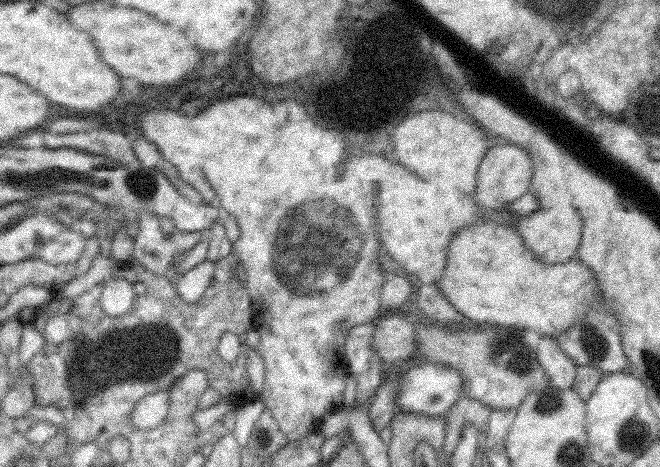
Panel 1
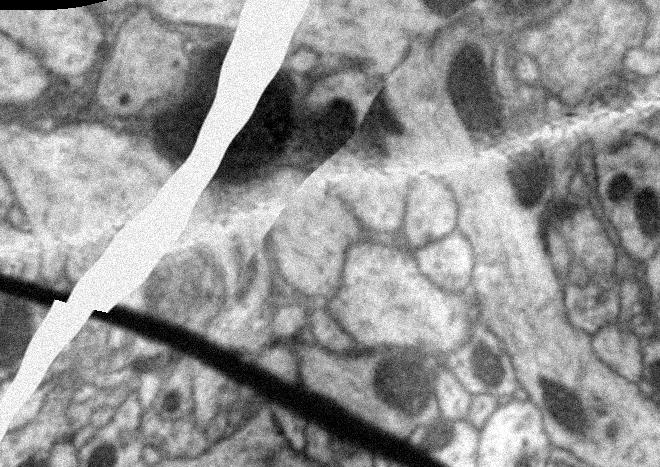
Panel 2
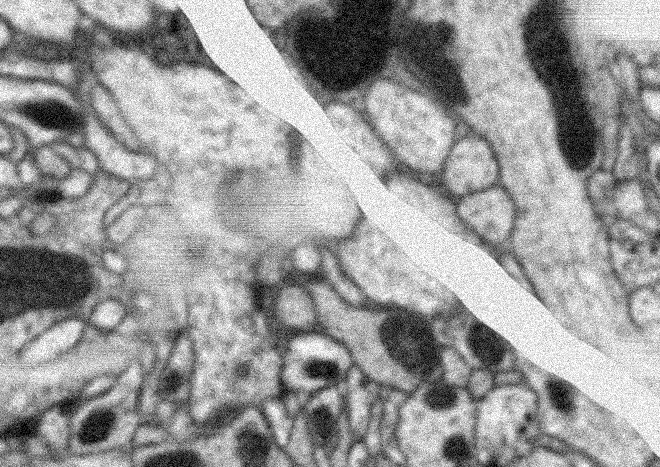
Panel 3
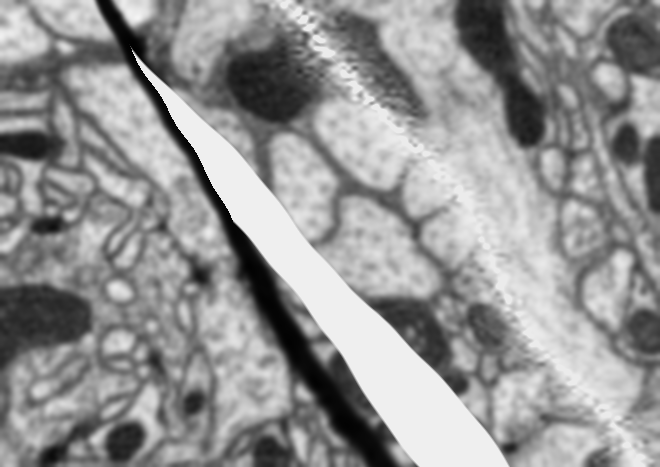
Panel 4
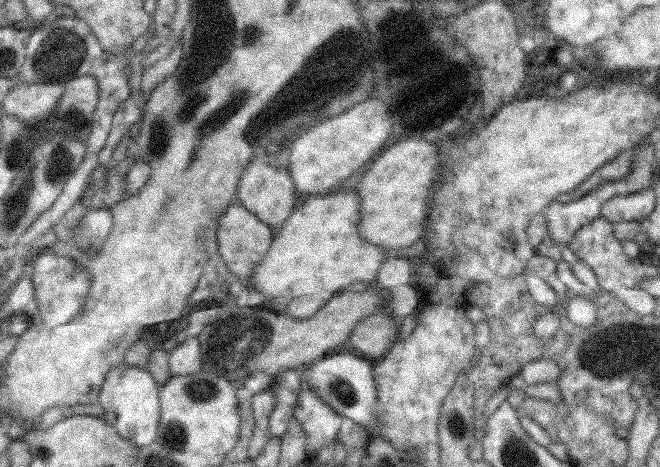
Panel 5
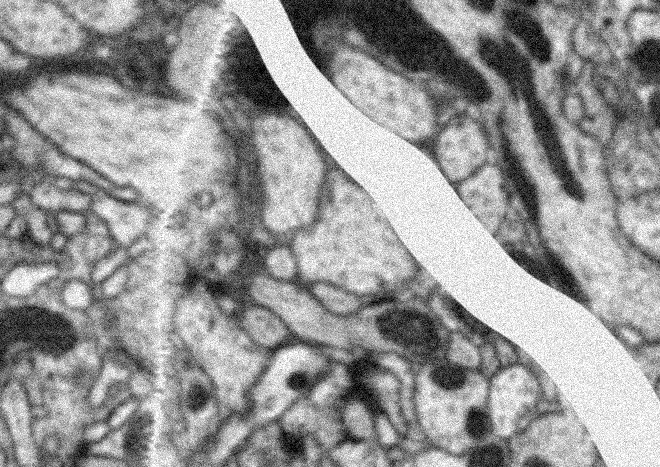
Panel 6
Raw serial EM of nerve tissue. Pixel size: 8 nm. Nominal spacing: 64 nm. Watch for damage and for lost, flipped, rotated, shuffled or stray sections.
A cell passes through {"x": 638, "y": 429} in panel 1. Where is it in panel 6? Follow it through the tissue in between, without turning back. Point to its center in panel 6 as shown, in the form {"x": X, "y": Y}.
{"x": 513, "y": 399}

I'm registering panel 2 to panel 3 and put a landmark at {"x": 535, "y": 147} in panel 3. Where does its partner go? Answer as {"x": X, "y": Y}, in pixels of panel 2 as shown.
{"x": 487, "y": 187}

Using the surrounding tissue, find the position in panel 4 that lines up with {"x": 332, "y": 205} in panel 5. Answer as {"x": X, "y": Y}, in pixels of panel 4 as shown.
{"x": 354, "y": 202}

